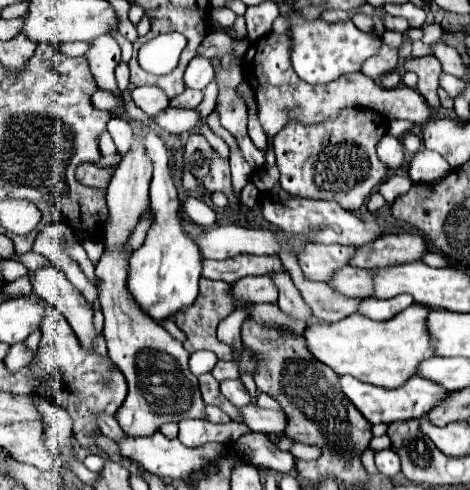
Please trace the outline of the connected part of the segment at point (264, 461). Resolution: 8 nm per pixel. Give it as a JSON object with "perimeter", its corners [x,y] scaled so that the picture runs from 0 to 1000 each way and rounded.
{"perimeter":[[[530,882],[513,890],[500,902],[500,918],[526,943],[555,955],[581,955],[598,967],[615,967],[628,951],[623,927],[594,918],[589,906],[568,886],[555,882]]]}

